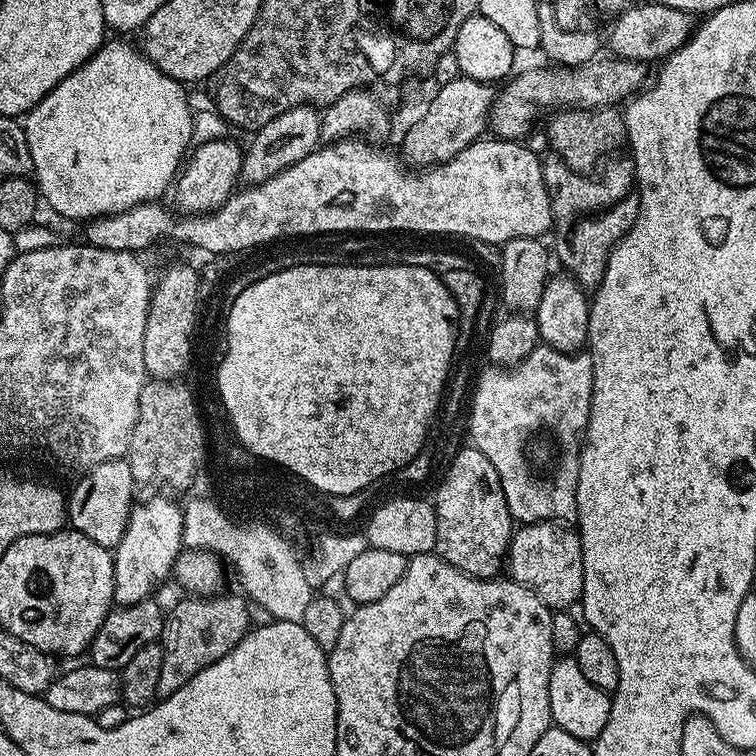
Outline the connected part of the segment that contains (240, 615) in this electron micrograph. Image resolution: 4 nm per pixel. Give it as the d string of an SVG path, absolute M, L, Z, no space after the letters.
M209 594L207 596L189 595L188 600L180 600L171 609L167 609L164 617L164 632L159 643L164 648L162 654L162 672L156 688L157 697L163 698L174 694L174 690L182 690L194 674L206 670L218 658L230 654L238 642L250 631L248 624L248 608L250 604L243 595L224 596L225 594Z

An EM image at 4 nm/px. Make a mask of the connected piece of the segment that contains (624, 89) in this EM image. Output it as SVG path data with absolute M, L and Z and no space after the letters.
M597 58L591 64L581 64L579 66L547 66L548 68L528 68L525 72L517 71L503 85L505 88L496 92L496 100L492 104L492 115L490 117L491 131L502 140L523 141L533 131L532 123L543 112L552 114L557 110L566 108L607 108L616 106L619 105L619 100L621 102L627 101L645 87L646 81L644 79L648 76L649 68L647 63L638 60L604 59Z

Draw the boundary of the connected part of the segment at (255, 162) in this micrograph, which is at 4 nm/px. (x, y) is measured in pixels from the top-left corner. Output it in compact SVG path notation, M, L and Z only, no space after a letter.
M303 104L297 108L278 114L266 126L251 133L252 141L243 149L242 180L245 185L255 186L274 178L282 170L302 162L310 153L315 152L320 139L320 112L315 107Z

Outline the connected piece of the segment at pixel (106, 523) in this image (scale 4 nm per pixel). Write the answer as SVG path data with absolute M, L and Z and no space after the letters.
M121 458L102 462L89 468L66 496L66 520L75 531L86 534L90 542L98 542L106 550L114 550L126 534L128 519L132 513L134 497L132 489L136 484L127 459Z

